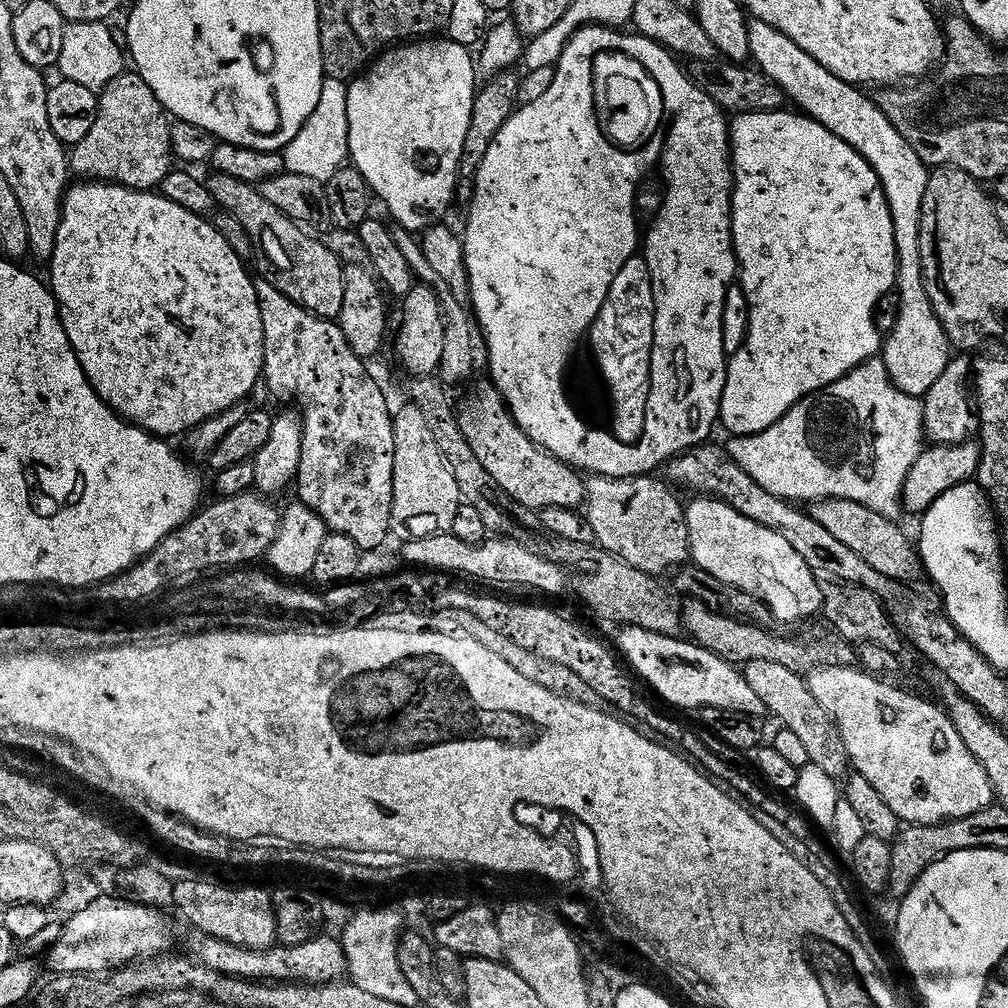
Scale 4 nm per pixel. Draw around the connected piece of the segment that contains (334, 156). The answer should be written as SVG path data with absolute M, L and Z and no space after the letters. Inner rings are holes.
M325 79L322 86L322 98L318 98L318 106L314 106L314 114L298 130L294 142L290 142L283 150L284 167L294 174L302 174L302 178L314 178L314 182L325 184L349 159L348 154L348 119L346 118L346 98L348 84L343 80Z

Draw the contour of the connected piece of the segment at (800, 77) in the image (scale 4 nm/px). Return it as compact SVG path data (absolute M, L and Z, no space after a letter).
M753 19L748 26L748 37L750 38L751 59L757 66L757 69L781 88L787 99L799 111L805 115L811 116L813 120L820 125L826 126L836 136L840 137L847 144L851 145L871 165L876 176L880 179L880 185L883 188L883 194L887 200L888 209L891 212L895 234L896 263L897 263L897 291L896 298L899 298L896 309L897 316L895 326L888 333L882 345L882 359L884 366L888 371L888 378L892 381L899 392L905 392L907 396L923 398L938 382L942 370L946 370L950 359L950 345L948 335L944 328L936 319L935 307L926 296L922 286L920 276L922 264L920 262L920 218L921 206L926 192L928 177L930 175L927 165L920 162L920 159L910 145L902 138L885 114L881 111L878 104L870 96L866 96L859 87L848 84L845 80L838 78L833 72L826 70L810 54L806 54L801 45L793 42L792 39L786 38L777 28L770 27L760 20Z

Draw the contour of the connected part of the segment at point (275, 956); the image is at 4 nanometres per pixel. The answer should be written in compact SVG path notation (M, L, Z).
M191 929L189 933L186 944L190 950L189 955L197 963L230 977L241 977L243 980L328 984L337 981L347 969L343 945L337 939L335 941L323 934L318 934L305 943L275 944L264 951L250 951L249 948L236 947L232 943L208 936L204 931Z

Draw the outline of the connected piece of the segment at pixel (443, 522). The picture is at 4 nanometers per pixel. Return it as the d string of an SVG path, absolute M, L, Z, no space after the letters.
M405 403L405 408L395 409L392 418L394 430L394 472L392 474L391 531L401 538L426 539L440 533L450 533L451 523L462 505L458 482L438 454L426 426L426 418L415 404Z

